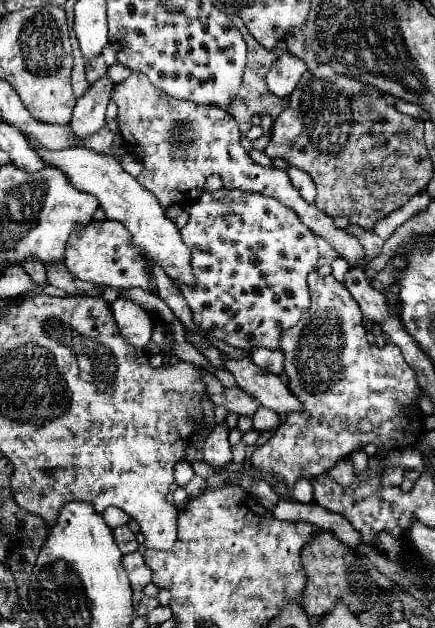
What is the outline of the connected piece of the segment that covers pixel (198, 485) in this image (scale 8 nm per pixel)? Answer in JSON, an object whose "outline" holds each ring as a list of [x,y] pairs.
{"outline":[[[194,475],[194,477],[184,485],[184,489],[186,489],[186,493],[188,493],[190,499],[192,499],[194,495],[198,495],[200,491],[204,491],[204,487],[206,487],[206,481],[204,481],[202,477],[198,477],[198,475]]]}

